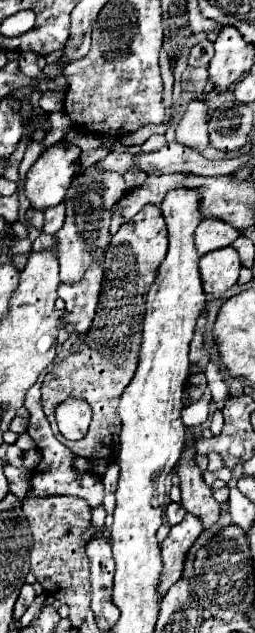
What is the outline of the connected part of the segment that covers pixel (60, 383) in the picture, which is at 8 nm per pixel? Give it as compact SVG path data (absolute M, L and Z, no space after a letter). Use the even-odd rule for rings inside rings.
M146 206L140 214L136 214L136 218L132 218L132 222L120 226L106 250L106 258L102 264L104 280L100 300L88 334L84 336L78 352L58 362L42 382L42 406L46 418L50 420L54 436L66 448L86 460L116 462L118 458L122 422L116 410L120 394L130 384L138 366L138 352L142 344L142 320L146 306L144 300L156 280L162 260L166 258L166 250L166 224L156 206ZM66 398L86 398L86 402L92 406L92 426L80 442L68 442L64 436L60 436L56 426L54 410Z

